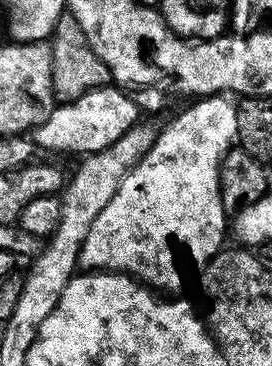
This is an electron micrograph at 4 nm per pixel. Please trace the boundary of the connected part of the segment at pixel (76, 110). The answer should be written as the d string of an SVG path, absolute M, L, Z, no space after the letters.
M119 86L95 88L81 94L81 98L68 100L52 108L50 114L34 129L33 136L41 147L51 152L100 152L120 140L130 128L136 127L139 108L130 99L134 100Z

